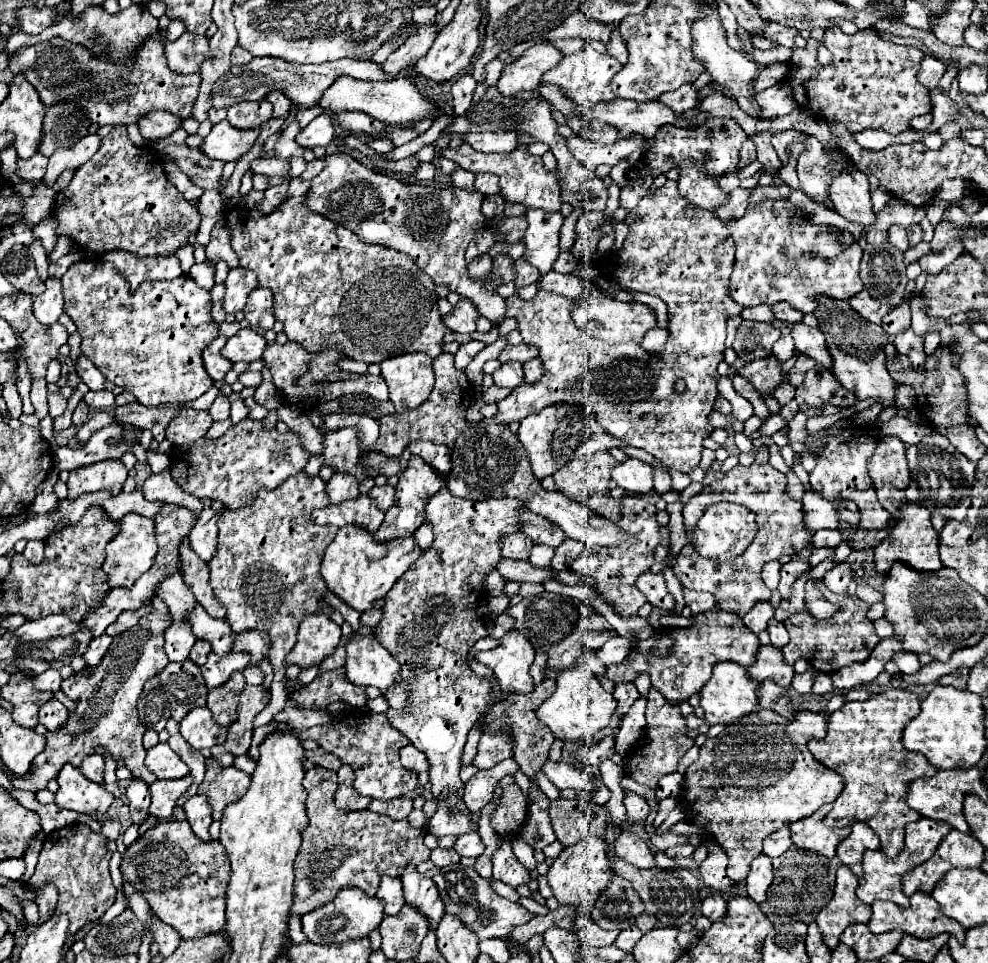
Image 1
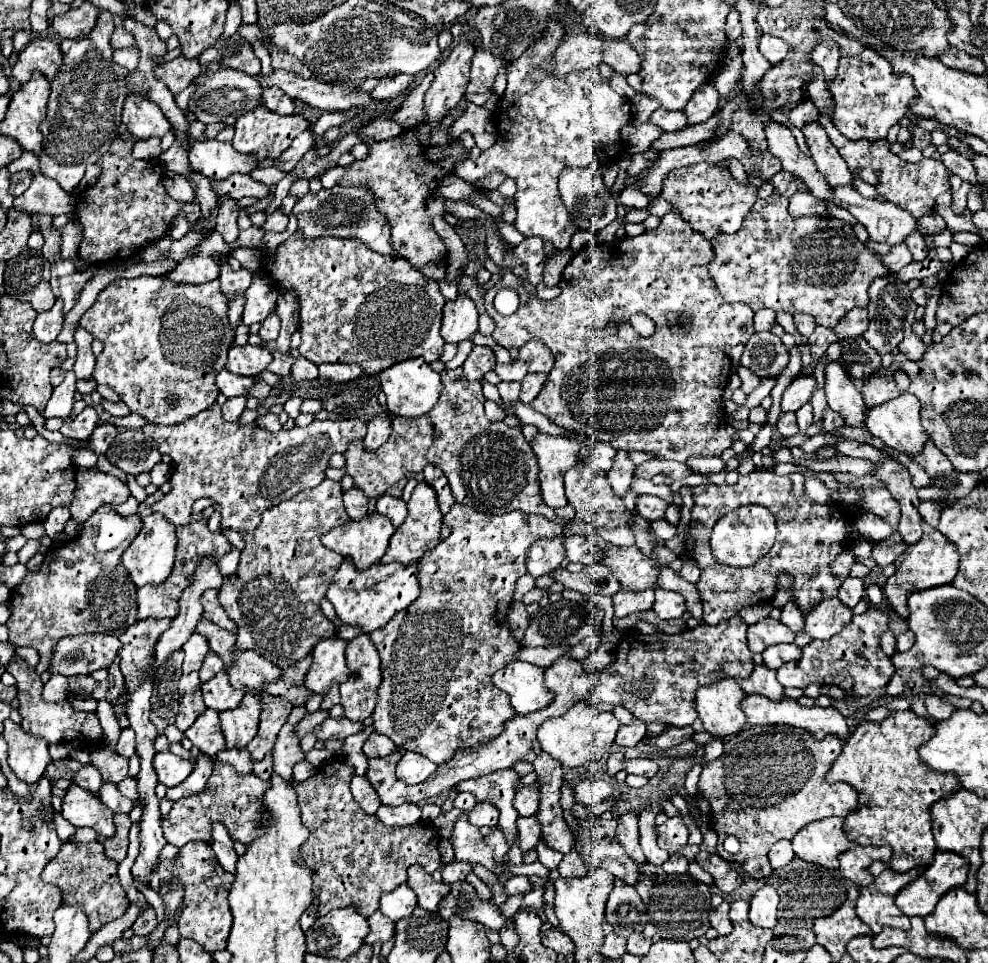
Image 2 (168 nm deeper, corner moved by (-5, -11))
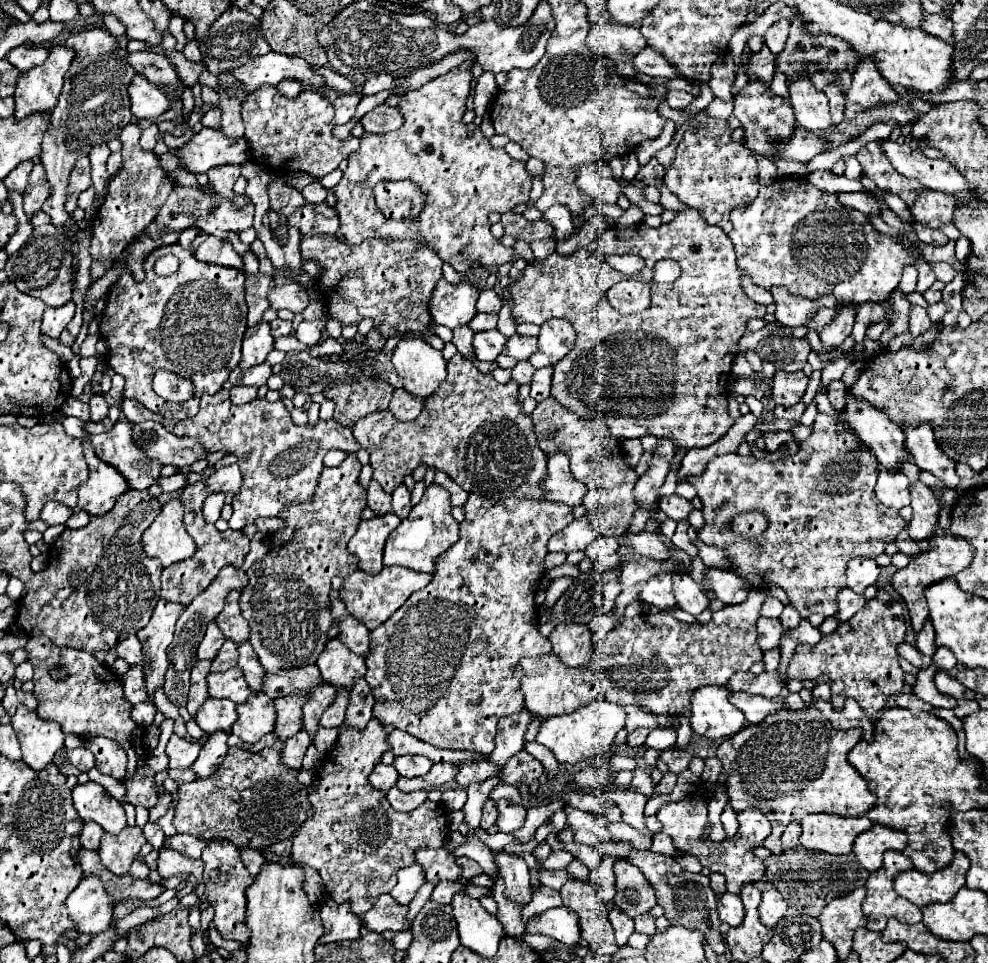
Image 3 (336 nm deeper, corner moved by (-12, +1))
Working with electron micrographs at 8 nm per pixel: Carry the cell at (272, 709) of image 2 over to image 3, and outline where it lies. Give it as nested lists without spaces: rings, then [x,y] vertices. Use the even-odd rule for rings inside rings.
[[[306,693],[300,695],[286,695],[280,699],[274,699],[276,703],[276,735],[286,741],[290,737],[294,737],[300,729],[302,729],[302,705],[306,701]]]

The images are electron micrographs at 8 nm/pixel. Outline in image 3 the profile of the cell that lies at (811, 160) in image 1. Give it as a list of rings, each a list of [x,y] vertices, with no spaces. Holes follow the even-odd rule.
[[[774,71],[774,79],[772,79],[770,87],[776,95],[780,95],[782,99],[788,99],[788,79],[782,71]]]

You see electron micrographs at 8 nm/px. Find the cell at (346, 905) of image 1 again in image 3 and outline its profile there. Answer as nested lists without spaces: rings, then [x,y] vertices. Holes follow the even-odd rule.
[[[328,899],[324,905],[318,907],[320,923],[324,927],[324,935],[320,939],[322,945],[332,943],[332,941],[344,941],[344,939],[358,939],[360,937],[360,925],[362,919],[358,915],[352,915],[348,903],[334,903]]]

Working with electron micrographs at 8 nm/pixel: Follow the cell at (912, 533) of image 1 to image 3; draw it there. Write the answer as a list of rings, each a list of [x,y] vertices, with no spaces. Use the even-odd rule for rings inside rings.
[[[938,529],[936,535],[930,539],[930,549],[928,551],[922,551],[918,557],[914,557],[908,567],[896,571],[892,577],[892,587],[906,601],[906,605],[910,609],[912,627],[914,627],[916,633],[922,629],[924,621],[928,619],[928,607],[926,607],[926,599],[924,599],[926,587],[930,587],[932,583],[938,583],[938,581],[942,581],[946,577],[954,577],[956,573],[964,571],[970,563],[972,563],[972,545],[966,539],[952,537],[952,535],[944,535]]]

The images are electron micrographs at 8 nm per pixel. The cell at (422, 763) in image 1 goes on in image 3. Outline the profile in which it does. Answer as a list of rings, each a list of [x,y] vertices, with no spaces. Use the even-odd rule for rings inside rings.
[[[402,755],[402,757],[396,757],[394,761],[394,767],[398,769],[400,777],[408,777],[408,779],[426,775],[426,771],[432,765],[434,763],[428,757],[420,757],[420,755]]]

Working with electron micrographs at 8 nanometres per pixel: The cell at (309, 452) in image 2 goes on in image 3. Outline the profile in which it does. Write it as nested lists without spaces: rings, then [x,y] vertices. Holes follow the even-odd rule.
[[[226,389],[216,395],[204,395],[200,401],[200,411],[192,419],[176,421],[164,419],[136,401],[122,401],[122,413],[130,423],[158,421],[168,431],[178,437],[194,437],[208,451],[228,449],[236,455],[244,483],[238,497],[234,497],[234,513],[230,517],[230,529],[242,529],[246,523],[254,523],[258,517],[278,517],[280,511],[290,503],[312,501],[318,477],[324,469],[322,459],[330,449],[344,453],[356,453],[362,447],[356,443],[352,429],[336,423],[334,419],[318,421],[316,427],[294,425],[290,413],[284,409],[282,401],[268,403],[264,399],[254,399],[248,405],[234,405]]]

